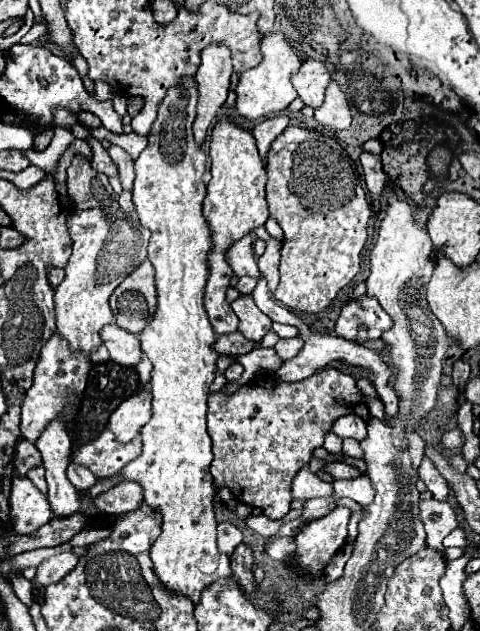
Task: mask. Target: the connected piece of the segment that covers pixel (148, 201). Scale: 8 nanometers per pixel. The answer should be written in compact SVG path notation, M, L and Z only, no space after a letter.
M192 78L182 80L180 86L170 88L166 98L158 108L158 118L152 124L152 132L148 136L148 146L134 162L136 180L132 190L132 200L136 204L136 212L140 224L152 232L148 246L148 260L156 272L156 288L158 288L158 310L154 320L142 330L142 350L150 358L152 370L152 418L146 426L142 426L142 454L126 464L118 472L118 480L132 480L142 486L144 500L162 514L162 534L156 544L150 548L150 556L154 562L154 572L166 588L174 592L182 592L194 604L200 600L202 590L218 578L230 576L230 558L216 548L216 520L212 510L214 486L210 476L212 462L212 440L206 432L206 398L208 388L216 376L216 360L218 354L212 350L216 334L204 310L204 286L208 280L206 254L212 248L212 238L208 224L202 216L202 200L206 198L206 186L202 182L206 170L206 154L194 144L192 138L192 122L196 118L196 102L198 90Z

